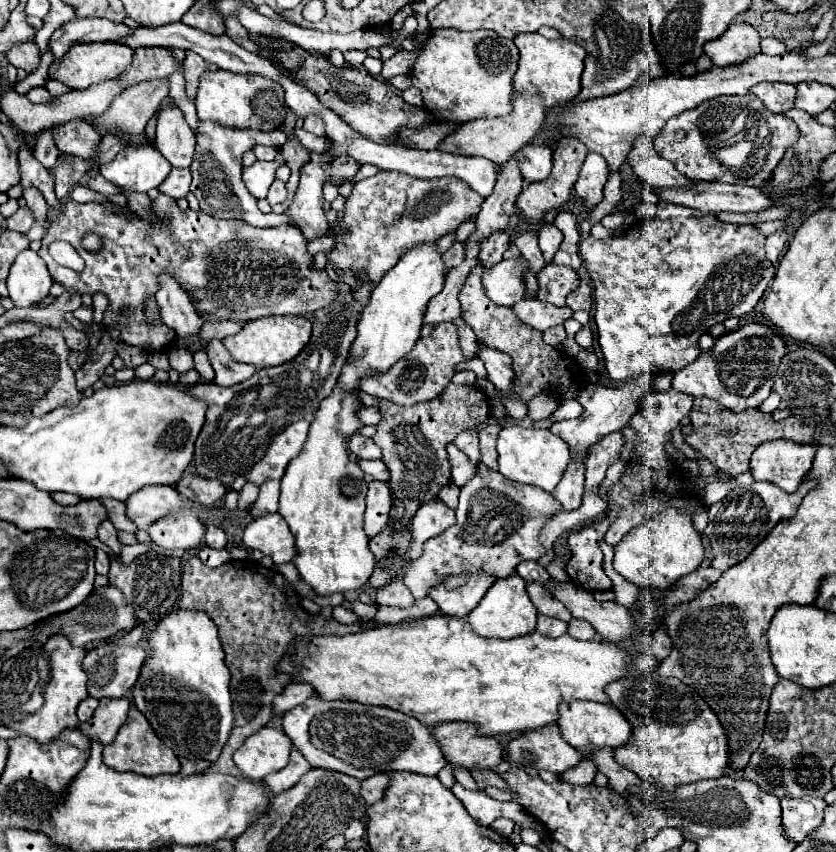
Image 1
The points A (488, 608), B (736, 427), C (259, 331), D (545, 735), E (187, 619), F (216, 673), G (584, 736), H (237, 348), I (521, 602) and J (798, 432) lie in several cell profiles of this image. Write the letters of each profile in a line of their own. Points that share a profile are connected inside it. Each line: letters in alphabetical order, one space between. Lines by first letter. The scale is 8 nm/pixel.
A I
B J
C H
D
E F
G

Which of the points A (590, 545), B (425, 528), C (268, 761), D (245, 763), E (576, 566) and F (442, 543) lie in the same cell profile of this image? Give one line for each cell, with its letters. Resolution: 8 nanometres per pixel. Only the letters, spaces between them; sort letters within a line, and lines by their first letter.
A E
B
C D
F

